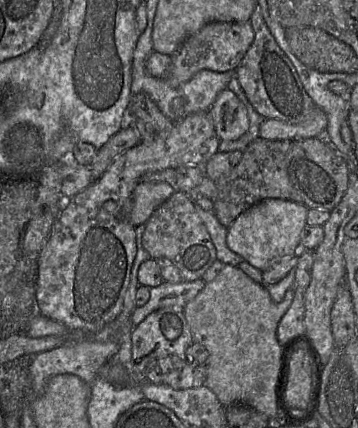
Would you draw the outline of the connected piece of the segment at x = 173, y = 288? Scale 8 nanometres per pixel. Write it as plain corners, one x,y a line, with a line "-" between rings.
200,278
195,281
180,283
163,282
158,287
150,288
150,298
142,307
136,307
131,315
131,324
136,327
149,314
166,307
184,307
204,288
205,282

